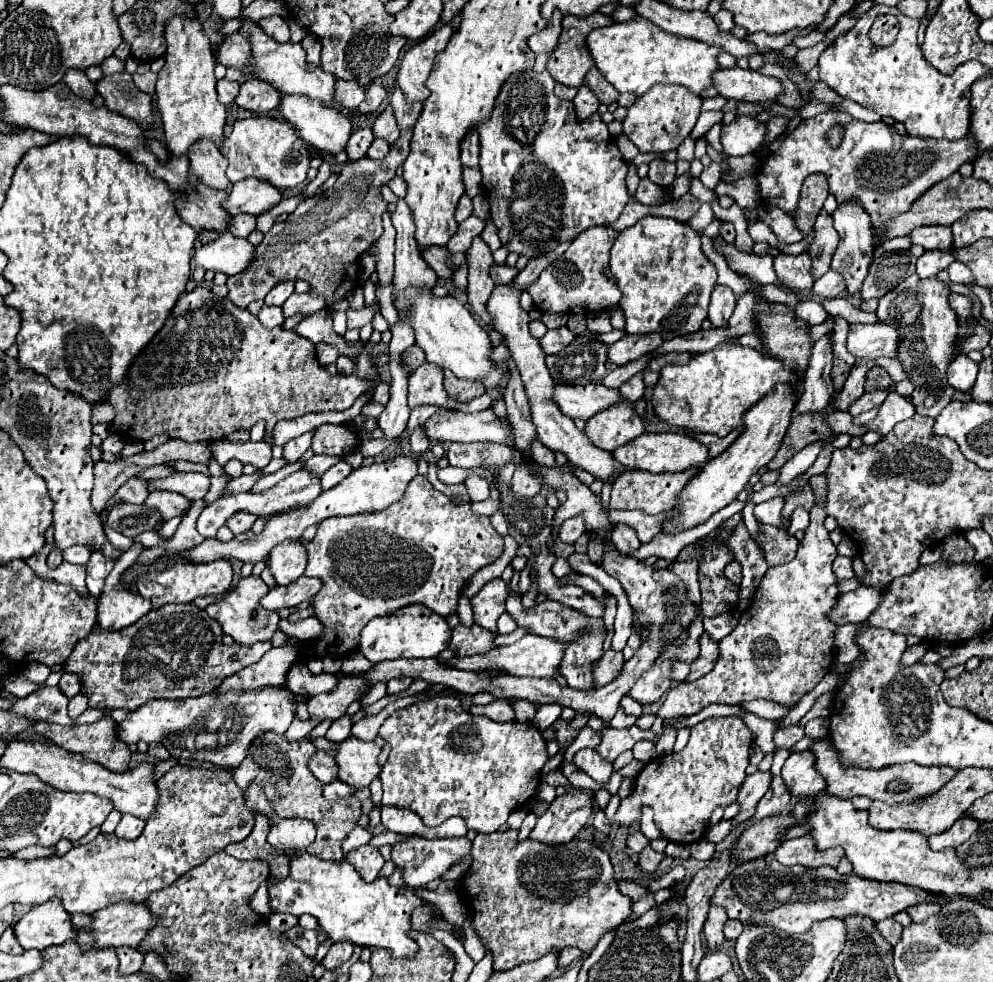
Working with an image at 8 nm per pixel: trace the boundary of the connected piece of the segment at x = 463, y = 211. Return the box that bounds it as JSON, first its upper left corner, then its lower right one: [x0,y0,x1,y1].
[455,194,473,222]

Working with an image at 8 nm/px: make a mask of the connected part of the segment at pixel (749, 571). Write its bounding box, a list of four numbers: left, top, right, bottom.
[725,520,769,610]

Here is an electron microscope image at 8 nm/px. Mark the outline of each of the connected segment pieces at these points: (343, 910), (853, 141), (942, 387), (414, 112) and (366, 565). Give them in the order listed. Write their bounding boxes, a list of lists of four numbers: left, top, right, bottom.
[[267,852,425,958],[755,112,977,236],[877,274,957,418],[227,86,423,308],[215,476,505,692]]

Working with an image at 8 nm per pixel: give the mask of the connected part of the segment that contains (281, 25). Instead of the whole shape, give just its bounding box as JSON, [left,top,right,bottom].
[257,16,289,42]

